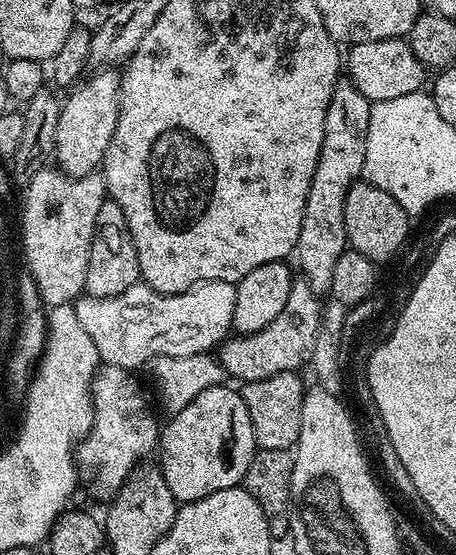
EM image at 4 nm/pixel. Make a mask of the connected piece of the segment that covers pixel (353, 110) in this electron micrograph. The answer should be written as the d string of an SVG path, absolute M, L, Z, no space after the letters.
M348 81L338 82L331 93L331 105L327 105L327 121L323 125L323 149L319 149L319 161L315 165L315 177L311 181L311 189L307 193L307 205L303 209L303 225L299 229L299 241L297 242L297 250L295 252L295 260L301 266L300 274L305 282L311 285L311 289L318 293L331 292L331 273L335 273L335 261L339 261L339 257L347 249L347 240L345 237L345 202L347 201L347 193L353 188L354 183L362 178L365 169L365 158L367 157L367 121L369 120L369 108L371 104L367 97L363 97L363 93L359 93L359 89L355 89L355 85Z

